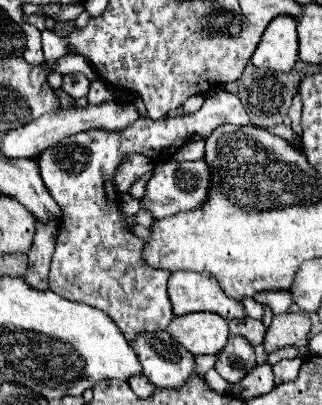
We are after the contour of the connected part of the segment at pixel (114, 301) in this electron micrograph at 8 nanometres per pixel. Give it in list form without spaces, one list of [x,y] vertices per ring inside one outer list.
[[[222,88],[216,90],[216,94],[205,98],[203,106],[190,114],[190,116],[166,116],[160,120],[152,118],[138,118],[136,124],[126,128],[126,132],[100,132],[100,130],[90,130],[82,132],[78,136],[70,136],[54,146],[50,146],[42,156],[38,158],[40,174],[42,180],[56,200],[56,204],[62,208],[62,220],[60,220],[60,232],[58,232],[58,242],[56,242],[56,252],[52,260],[52,270],[48,278],[48,286],[52,292],[66,300],[82,302],[88,306],[94,306],[108,314],[114,324],[120,328],[120,332],[126,336],[126,340],[136,338],[140,332],[156,332],[156,330],[166,330],[174,314],[170,312],[170,300],[166,294],[166,280],[168,272],[146,268],[142,264],[142,240],[132,236],[128,232],[128,226],[134,224],[134,218],[124,218],[118,206],[118,200],[108,200],[114,194],[114,170],[122,162],[126,154],[146,154],[154,162],[164,162],[166,158],[170,160],[172,154],[190,140],[192,134],[200,134],[202,138],[208,136],[216,126],[220,124],[234,124],[234,126],[246,126],[250,124],[250,118],[238,100],[236,94],[230,94]]]

